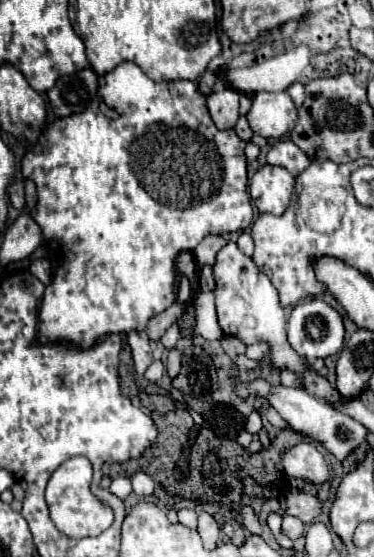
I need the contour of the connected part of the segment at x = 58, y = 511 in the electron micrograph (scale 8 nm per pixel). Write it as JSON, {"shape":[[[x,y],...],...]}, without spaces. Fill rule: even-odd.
{"shape":[[[73,456],[65,460],[51,476],[51,492],[47,494],[47,506],[53,524],[71,538],[99,536],[113,524],[113,510],[91,492],[93,468],[85,456]]]}

